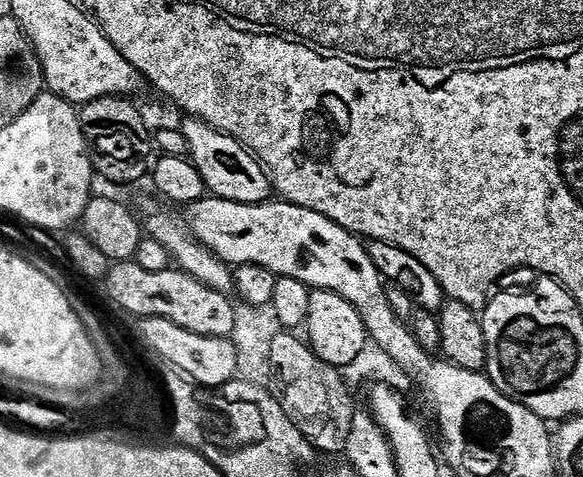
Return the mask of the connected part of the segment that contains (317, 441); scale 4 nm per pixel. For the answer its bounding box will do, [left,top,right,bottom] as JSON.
[271,333,355,452]

